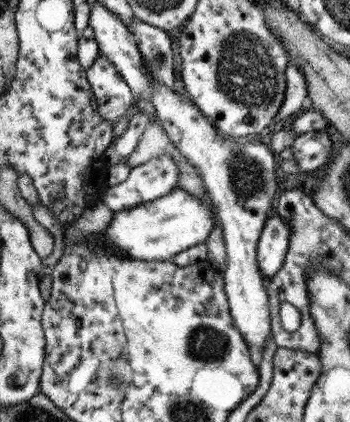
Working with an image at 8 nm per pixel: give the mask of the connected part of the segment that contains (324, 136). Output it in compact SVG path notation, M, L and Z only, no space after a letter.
M326 130L308 131L296 137L290 148L303 171L310 172L327 166L333 156L334 142Z

